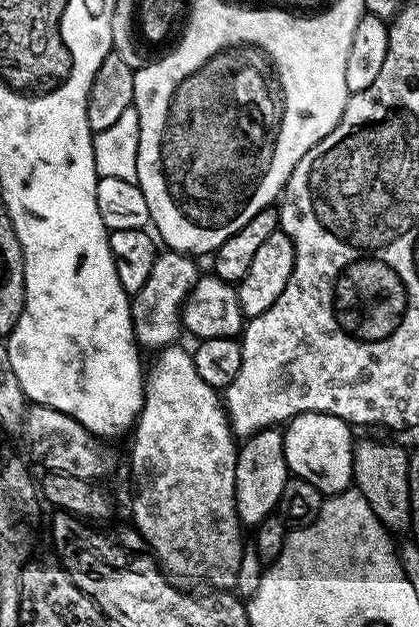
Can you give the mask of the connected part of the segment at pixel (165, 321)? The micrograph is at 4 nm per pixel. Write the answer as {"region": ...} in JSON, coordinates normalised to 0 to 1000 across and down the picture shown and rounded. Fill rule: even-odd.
{"region":[[[411,399],[377,400],[370,424],[360,424],[360,443],[341,450],[341,463],[332,463],[315,474],[317,536],[339,557],[382,558],[425,547],[434,534],[432,491],[475,445],[470,434],[473,416],[463,410]]]}

